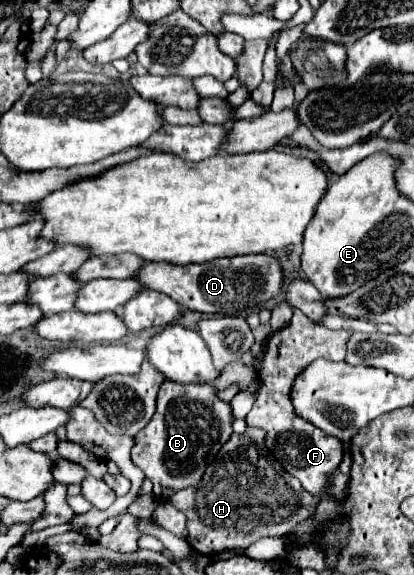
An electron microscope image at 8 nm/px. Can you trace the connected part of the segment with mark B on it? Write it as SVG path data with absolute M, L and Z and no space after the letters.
M164 380L158 392L156 414L146 424L146 428L136 434L136 446L132 448L132 462L152 480L162 486L162 490L178 492L186 486L196 486L206 470L206 466L214 460L226 438L232 434L232 414L230 404L218 400L216 390L208 384L178 384L172 380Z

